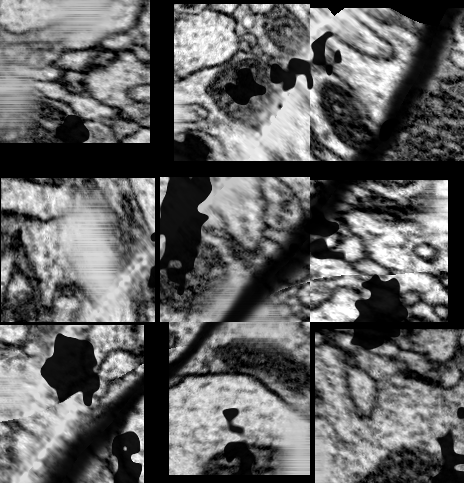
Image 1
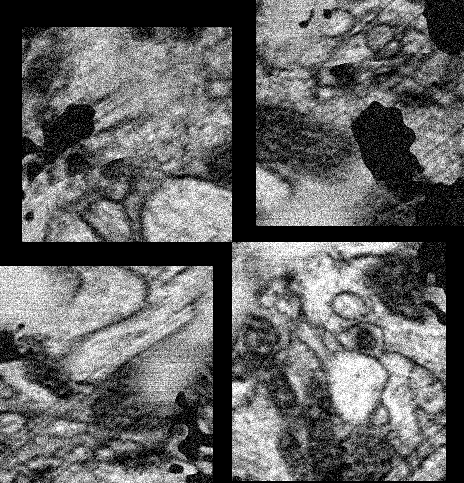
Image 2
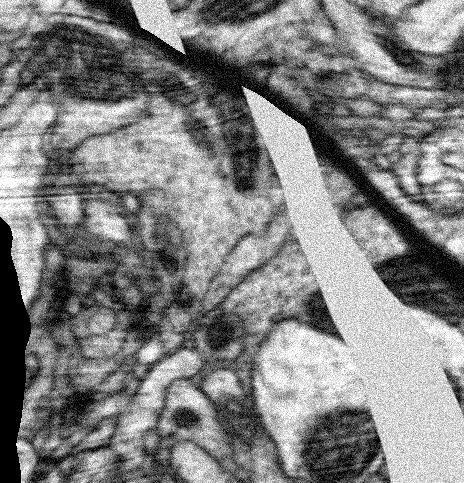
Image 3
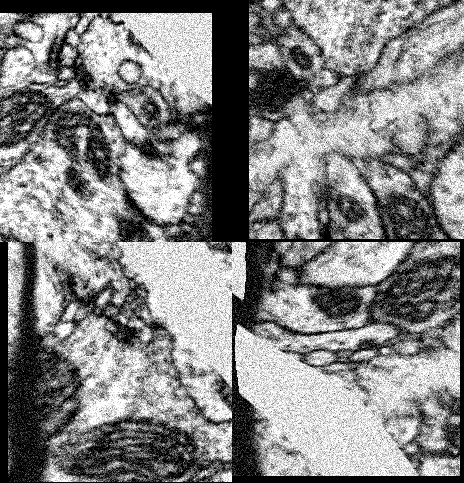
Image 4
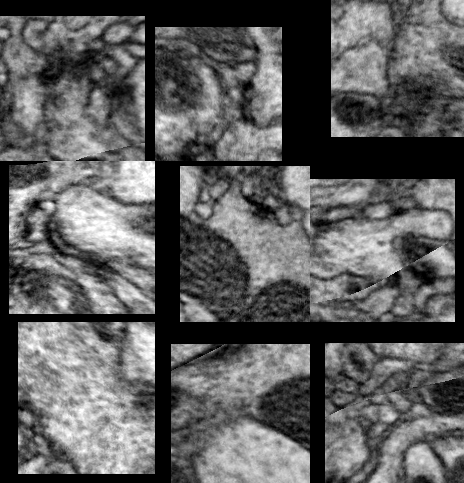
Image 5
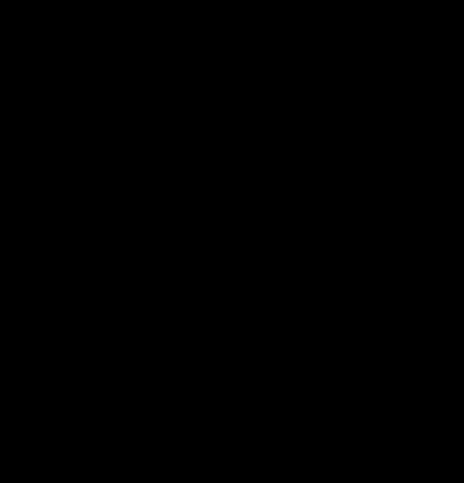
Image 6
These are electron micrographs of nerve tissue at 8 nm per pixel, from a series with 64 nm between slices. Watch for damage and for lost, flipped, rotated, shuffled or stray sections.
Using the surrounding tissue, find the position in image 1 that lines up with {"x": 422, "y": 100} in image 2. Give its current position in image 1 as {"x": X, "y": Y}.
{"x": 424, "y": 376}

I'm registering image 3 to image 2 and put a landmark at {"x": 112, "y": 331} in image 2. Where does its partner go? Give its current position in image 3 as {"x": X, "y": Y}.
{"x": 442, "y": 1}

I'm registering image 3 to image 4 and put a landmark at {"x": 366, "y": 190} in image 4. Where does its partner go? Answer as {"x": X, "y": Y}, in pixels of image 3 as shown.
{"x": 199, "y": 397}

